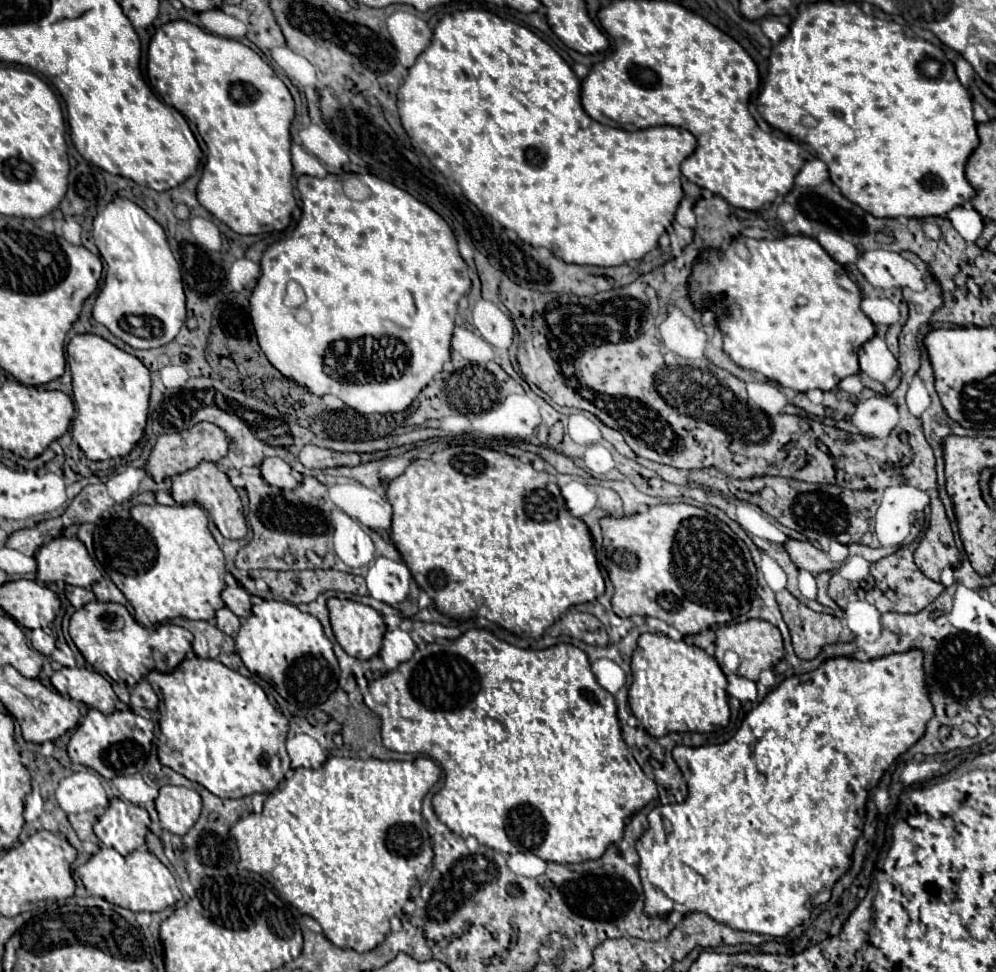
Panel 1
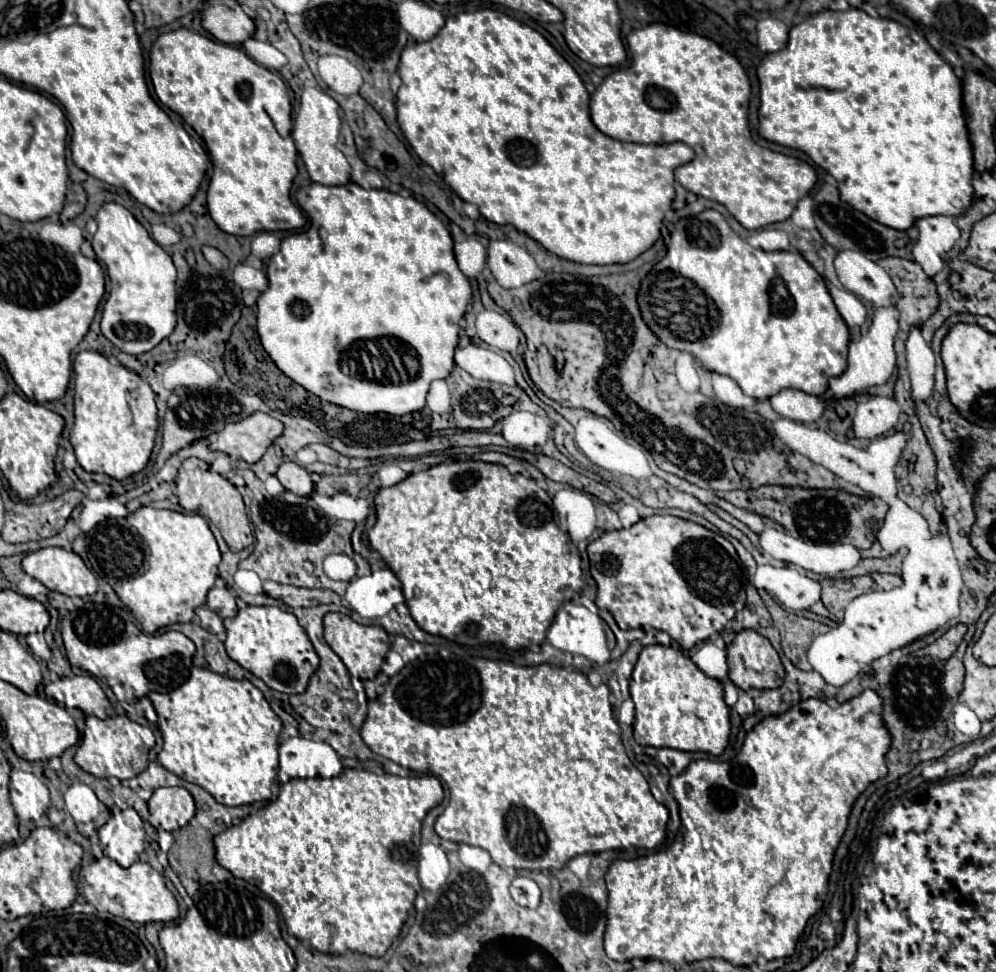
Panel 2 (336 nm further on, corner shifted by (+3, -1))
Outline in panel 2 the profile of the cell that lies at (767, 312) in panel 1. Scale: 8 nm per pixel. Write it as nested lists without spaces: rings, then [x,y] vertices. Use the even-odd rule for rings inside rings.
[[[704,210],[696,216],[678,220],[666,258],[662,258],[642,280],[638,302],[644,322],[666,346],[690,352],[710,372],[728,374],[738,382],[744,394],[752,398],[770,398],[784,388],[820,396],[828,388],[828,378],[840,376],[846,370],[850,334],[824,278],[796,250],[764,252],[752,248],[732,232],[716,210]]]

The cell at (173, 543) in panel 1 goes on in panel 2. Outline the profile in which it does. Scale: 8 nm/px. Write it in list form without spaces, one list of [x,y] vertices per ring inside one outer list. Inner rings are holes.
[[[140,506],[122,522],[98,524],[86,540],[92,570],[114,588],[146,634],[176,622],[192,622],[194,610],[206,604],[206,594],[218,578],[220,550],[200,514]]]

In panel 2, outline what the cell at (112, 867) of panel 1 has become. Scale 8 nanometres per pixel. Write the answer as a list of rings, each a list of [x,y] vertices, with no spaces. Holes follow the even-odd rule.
[[[104,856],[80,870],[80,884],[82,884],[84,896],[78,894],[71,907],[62,912],[53,911],[52,914],[84,913],[91,915],[92,911],[97,908],[106,910],[110,914],[116,914],[120,918],[126,918],[130,922],[136,922],[136,924],[172,922],[178,918],[178,902],[174,894],[166,888],[164,876],[146,862],[134,862],[132,866],[122,868],[118,862]]]

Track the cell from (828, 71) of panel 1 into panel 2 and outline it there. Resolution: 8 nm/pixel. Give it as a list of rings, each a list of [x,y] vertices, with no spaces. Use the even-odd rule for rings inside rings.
[[[850,8],[844,12],[832,12],[824,10],[818,14],[812,14],[802,24],[792,26],[788,44],[774,54],[766,54],[762,62],[758,64],[758,80],[760,80],[760,126],[758,134],[770,142],[796,148],[806,152],[818,166],[822,166],[826,172],[830,172],[840,190],[840,198],[848,202],[852,208],[868,214],[872,220],[894,228],[894,230],[908,230],[916,218],[922,216],[960,216],[972,202],[972,176],[974,176],[974,156],[972,146],[968,140],[966,130],[966,118],[962,110],[962,82],[958,84],[958,78],[948,62],[940,58],[940,54],[928,44],[928,40],[920,34],[916,34],[912,28],[904,28],[904,24],[890,20],[890,18],[872,18],[860,8]]]

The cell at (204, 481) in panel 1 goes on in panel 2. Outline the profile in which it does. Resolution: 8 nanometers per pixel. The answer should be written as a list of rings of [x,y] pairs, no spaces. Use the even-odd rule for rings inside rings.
[[[198,458],[184,460],[178,470],[178,478],[176,478],[176,496],[184,510],[196,512],[196,514],[208,518],[210,522],[214,522],[220,528],[222,538],[230,546],[230,550],[240,552],[254,542],[252,526],[248,522],[240,492],[234,488],[234,484],[230,484],[226,478],[222,478],[218,472],[214,472],[210,468],[210,464],[202,462]]]

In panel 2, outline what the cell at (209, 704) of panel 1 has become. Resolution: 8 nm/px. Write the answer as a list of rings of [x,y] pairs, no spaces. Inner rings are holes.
[[[194,668],[188,680],[169,693],[151,692],[148,695],[158,715],[158,727],[164,746],[157,761],[186,782],[202,786],[224,806],[242,806],[272,796],[272,786],[278,778],[278,736],[282,720],[274,714],[262,692],[248,680],[234,680],[216,674],[208,668]]]

